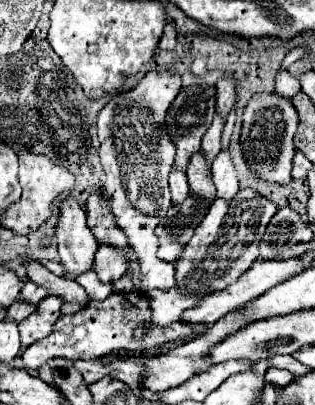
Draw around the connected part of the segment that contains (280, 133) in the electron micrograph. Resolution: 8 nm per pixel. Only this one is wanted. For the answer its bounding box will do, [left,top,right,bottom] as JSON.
[240,94,298,184]

